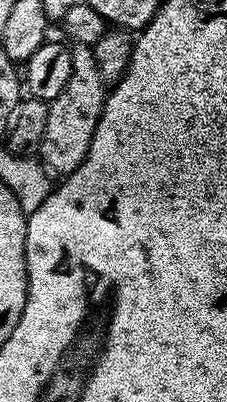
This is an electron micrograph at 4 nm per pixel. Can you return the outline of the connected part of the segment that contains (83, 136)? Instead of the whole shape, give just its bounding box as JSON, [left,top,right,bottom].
[38,44,106,174]

